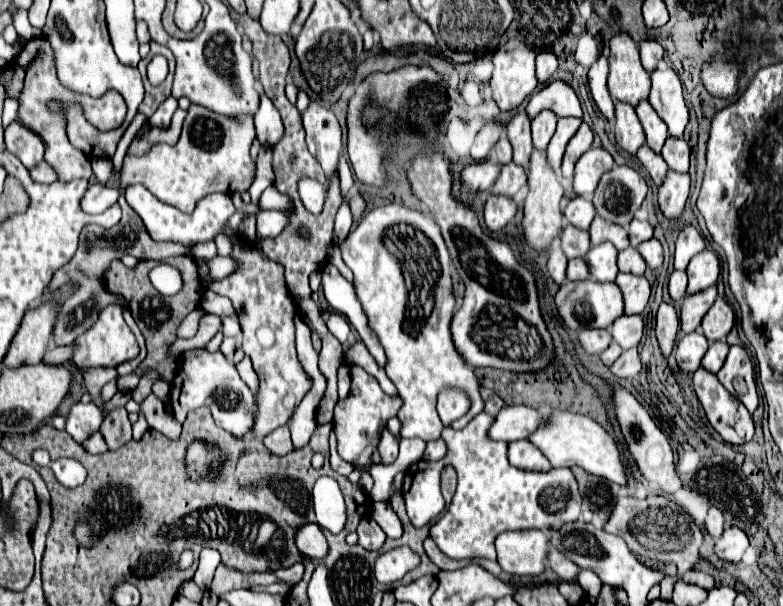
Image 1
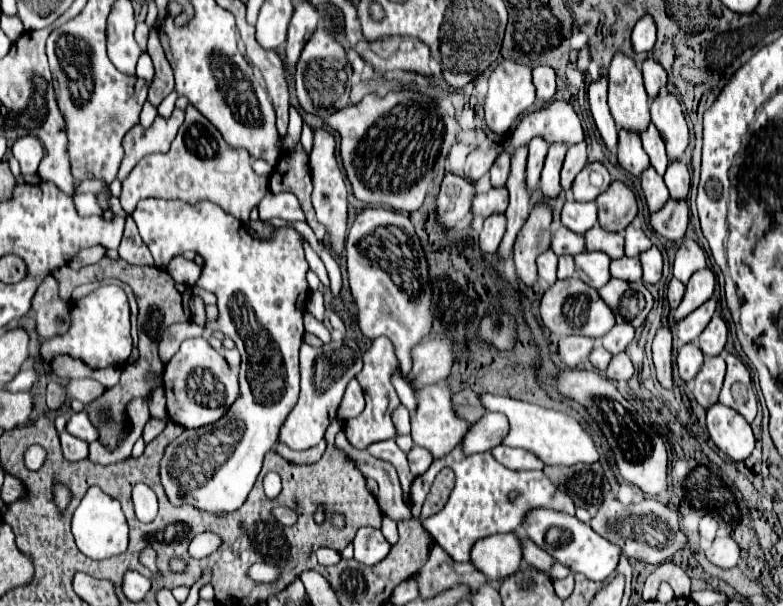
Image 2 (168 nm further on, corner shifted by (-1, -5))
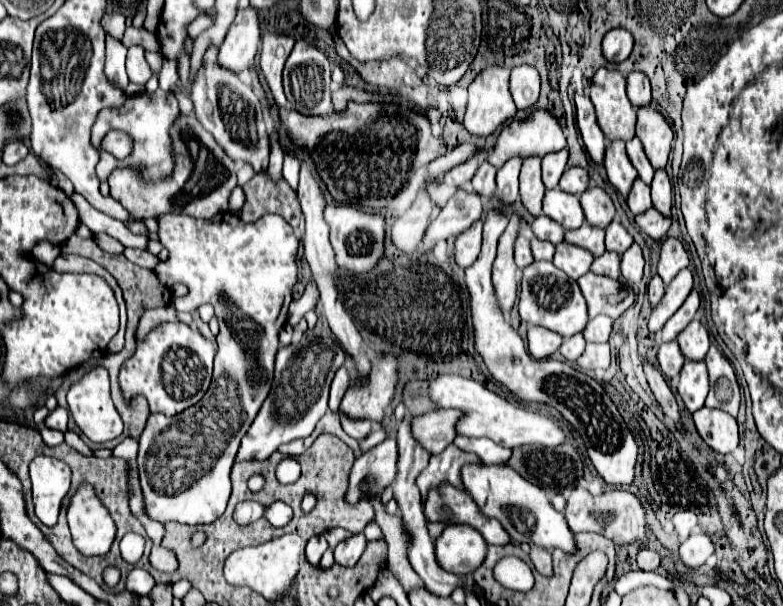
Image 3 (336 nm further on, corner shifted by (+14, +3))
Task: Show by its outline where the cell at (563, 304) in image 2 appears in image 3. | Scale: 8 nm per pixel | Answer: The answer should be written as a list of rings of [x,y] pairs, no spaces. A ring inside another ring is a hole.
[[[535,261],[523,269],[521,293],[519,293],[519,315],[529,325],[547,327],[563,337],[571,337],[581,333],[587,325],[587,303],[577,285],[577,281],[569,281],[561,269],[547,261]]]

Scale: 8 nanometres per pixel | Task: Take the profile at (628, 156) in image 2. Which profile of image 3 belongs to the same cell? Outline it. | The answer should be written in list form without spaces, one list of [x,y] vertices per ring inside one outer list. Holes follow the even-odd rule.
[[[611,141],[605,149],[605,161],[607,177],[613,187],[619,189],[621,195],[627,195],[633,181],[637,179],[637,171],[633,169],[633,163],[629,161],[625,153],[625,143],[623,141]]]

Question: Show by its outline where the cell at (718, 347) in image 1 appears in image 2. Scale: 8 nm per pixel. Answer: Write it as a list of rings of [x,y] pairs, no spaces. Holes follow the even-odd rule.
[[[722,357],[704,359],[704,365],[698,371],[696,385],[694,385],[694,397],[704,409],[712,407],[718,401],[722,381],[724,381],[724,369],[726,369],[726,363]]]

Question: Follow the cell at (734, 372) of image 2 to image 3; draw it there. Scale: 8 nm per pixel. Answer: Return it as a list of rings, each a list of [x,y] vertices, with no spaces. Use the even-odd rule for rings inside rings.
[[[715,347],[709,349],[705,361],[707,361],[707,369],[709,369],[709,381],[711,381],[711,389],[709,389],[705,407],[723,409],[729,415],[737,417],[737,411],[739,411],[739,383],[737,383],[733,365]]]

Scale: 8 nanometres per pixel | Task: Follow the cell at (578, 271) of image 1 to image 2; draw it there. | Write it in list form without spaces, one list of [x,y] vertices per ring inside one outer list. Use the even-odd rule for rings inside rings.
[[[570,255],[558,257],[558,279],[566,279],[574,275],[574,259]]]

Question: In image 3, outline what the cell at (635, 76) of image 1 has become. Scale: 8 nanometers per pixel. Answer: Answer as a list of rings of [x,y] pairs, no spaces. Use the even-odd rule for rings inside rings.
[[[597,69],[591,79],[591,101],[607,141],[627,141],[635,135],[635,109],[625,93],[625,77],[615,69]]]

